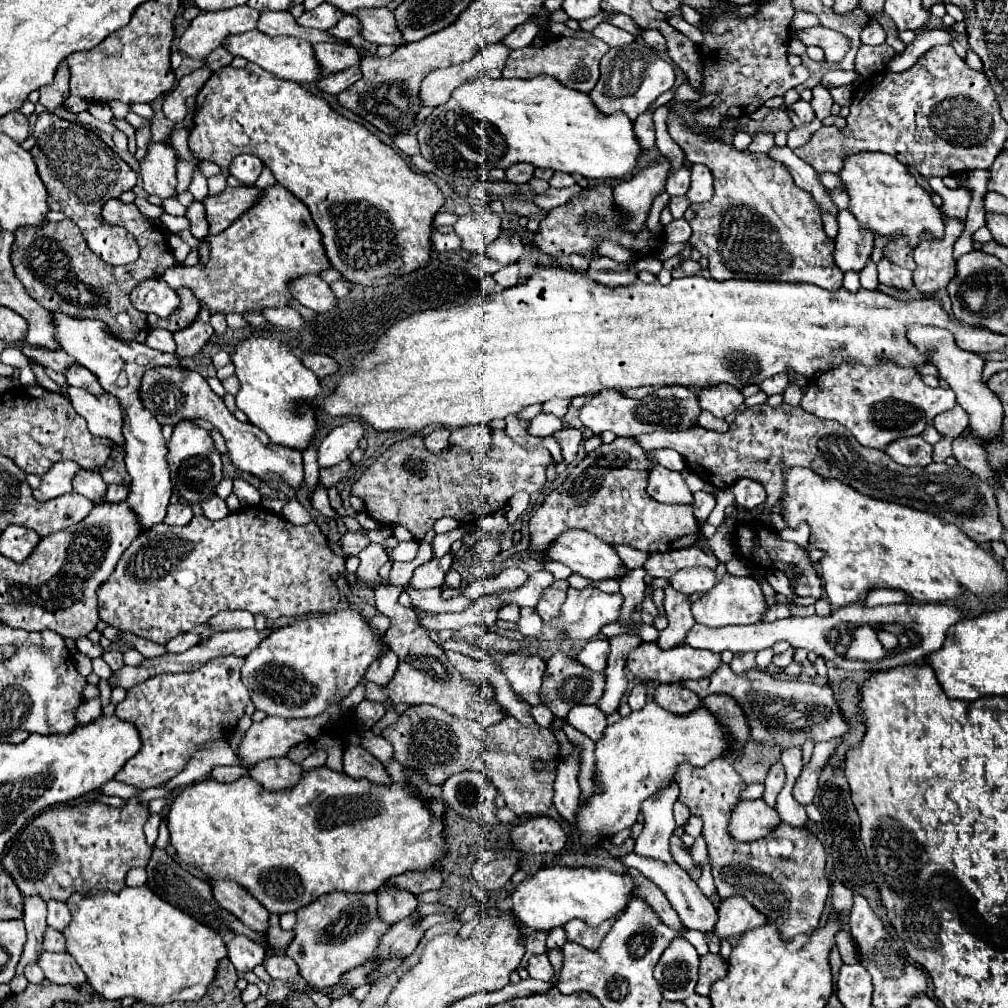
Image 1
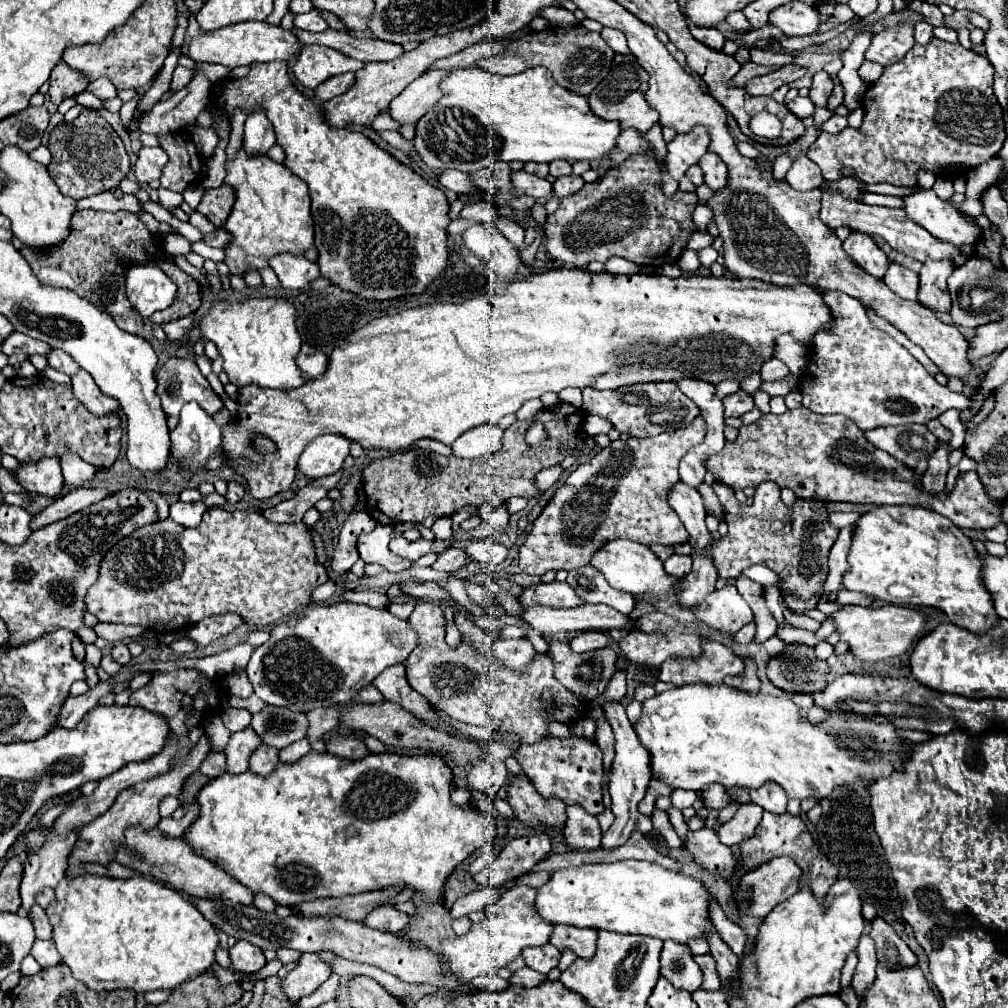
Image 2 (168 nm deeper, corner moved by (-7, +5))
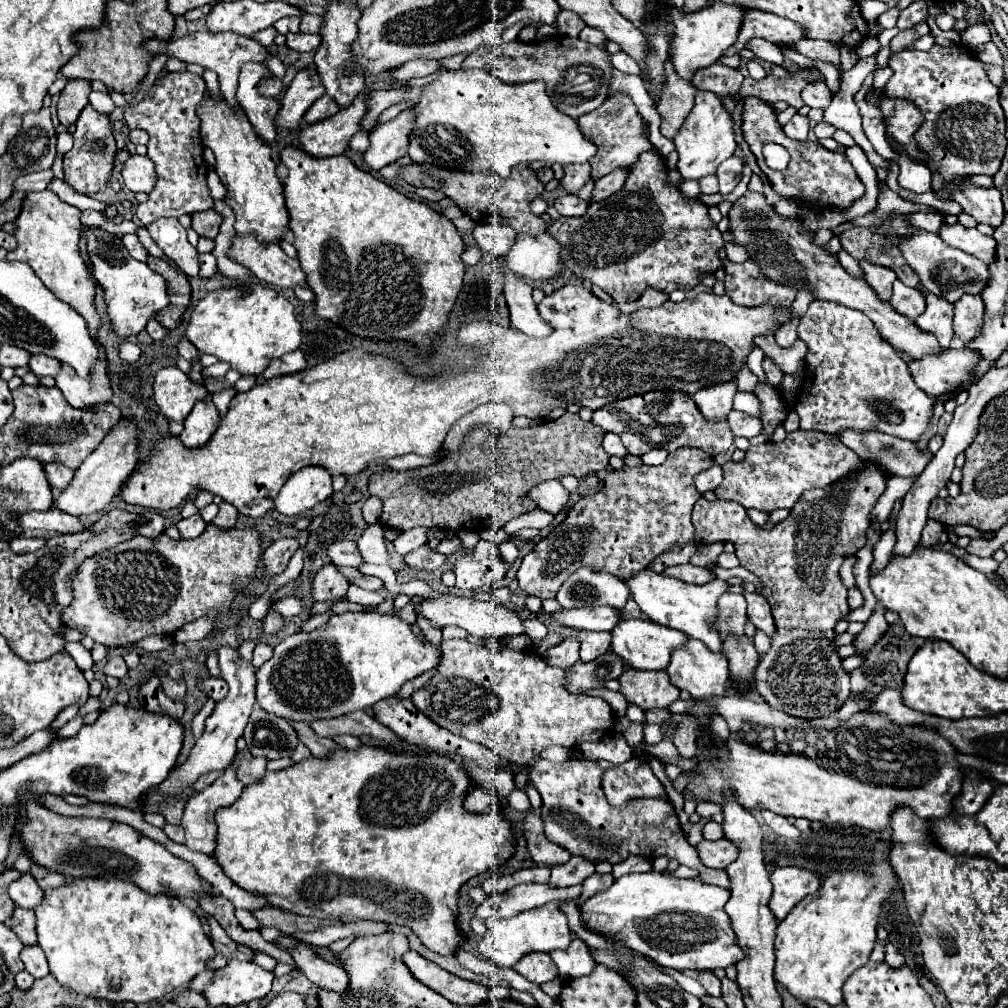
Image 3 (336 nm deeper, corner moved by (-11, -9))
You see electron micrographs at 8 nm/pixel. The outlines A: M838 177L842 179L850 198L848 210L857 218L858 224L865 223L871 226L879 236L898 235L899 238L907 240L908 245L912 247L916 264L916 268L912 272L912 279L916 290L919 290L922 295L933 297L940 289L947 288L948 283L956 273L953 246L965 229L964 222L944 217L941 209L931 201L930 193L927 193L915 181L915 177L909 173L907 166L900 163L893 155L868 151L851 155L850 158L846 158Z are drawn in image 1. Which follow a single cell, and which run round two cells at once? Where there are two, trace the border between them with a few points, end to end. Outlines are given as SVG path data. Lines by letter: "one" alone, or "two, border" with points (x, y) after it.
A: two, border (944, 217), (942, 221), (942, 237), (925, 238), (913, 249)

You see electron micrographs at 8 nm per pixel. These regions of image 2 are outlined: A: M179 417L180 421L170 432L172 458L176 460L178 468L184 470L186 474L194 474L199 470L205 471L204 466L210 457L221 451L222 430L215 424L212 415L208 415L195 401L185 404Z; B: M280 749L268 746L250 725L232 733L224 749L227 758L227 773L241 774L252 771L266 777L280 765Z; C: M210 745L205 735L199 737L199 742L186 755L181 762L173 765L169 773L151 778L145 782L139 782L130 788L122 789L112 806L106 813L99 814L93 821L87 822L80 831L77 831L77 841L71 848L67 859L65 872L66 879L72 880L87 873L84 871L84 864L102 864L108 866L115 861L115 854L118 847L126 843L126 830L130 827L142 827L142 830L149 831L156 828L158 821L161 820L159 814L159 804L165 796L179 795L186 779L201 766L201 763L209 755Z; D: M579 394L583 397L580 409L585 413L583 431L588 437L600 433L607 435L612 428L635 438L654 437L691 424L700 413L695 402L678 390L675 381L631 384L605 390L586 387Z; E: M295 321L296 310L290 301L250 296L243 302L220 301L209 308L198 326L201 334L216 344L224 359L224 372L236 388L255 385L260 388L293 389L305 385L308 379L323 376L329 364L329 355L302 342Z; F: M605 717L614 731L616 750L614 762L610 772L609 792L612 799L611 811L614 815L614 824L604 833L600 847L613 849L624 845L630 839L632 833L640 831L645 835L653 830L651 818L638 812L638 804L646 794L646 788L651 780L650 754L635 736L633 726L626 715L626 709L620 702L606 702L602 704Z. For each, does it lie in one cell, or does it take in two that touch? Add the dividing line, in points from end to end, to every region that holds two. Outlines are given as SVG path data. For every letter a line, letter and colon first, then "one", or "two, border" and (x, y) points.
A: one
B: two, border (263, 745), (260, 745), (250, 755), (248, 760), (249, 770)
C: one
D: two, border (585, 415), (595, 414), (603, 417), (613, 427)
E: two, border (302, 342), (296, 356), (296, 362), (298, 368), (308, 378)
F: one

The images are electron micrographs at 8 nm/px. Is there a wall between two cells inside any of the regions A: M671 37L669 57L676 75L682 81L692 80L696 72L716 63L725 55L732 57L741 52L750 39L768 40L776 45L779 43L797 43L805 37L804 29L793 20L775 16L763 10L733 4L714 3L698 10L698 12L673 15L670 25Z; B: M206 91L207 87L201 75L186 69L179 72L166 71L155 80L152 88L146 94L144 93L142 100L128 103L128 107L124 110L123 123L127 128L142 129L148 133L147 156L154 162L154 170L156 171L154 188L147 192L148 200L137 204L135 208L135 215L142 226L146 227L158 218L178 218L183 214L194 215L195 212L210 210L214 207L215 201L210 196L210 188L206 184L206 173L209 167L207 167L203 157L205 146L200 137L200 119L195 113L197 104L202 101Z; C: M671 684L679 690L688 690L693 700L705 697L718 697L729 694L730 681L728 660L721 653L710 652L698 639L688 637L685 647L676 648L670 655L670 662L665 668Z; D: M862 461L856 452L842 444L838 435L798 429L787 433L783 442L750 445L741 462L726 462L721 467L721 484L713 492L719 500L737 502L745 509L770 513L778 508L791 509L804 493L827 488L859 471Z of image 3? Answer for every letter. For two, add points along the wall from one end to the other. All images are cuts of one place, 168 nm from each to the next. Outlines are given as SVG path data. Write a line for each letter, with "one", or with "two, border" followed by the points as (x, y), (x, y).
A: two, border (744, 8), (737, 37), (723, 54)
B: one
C: one
D: one

